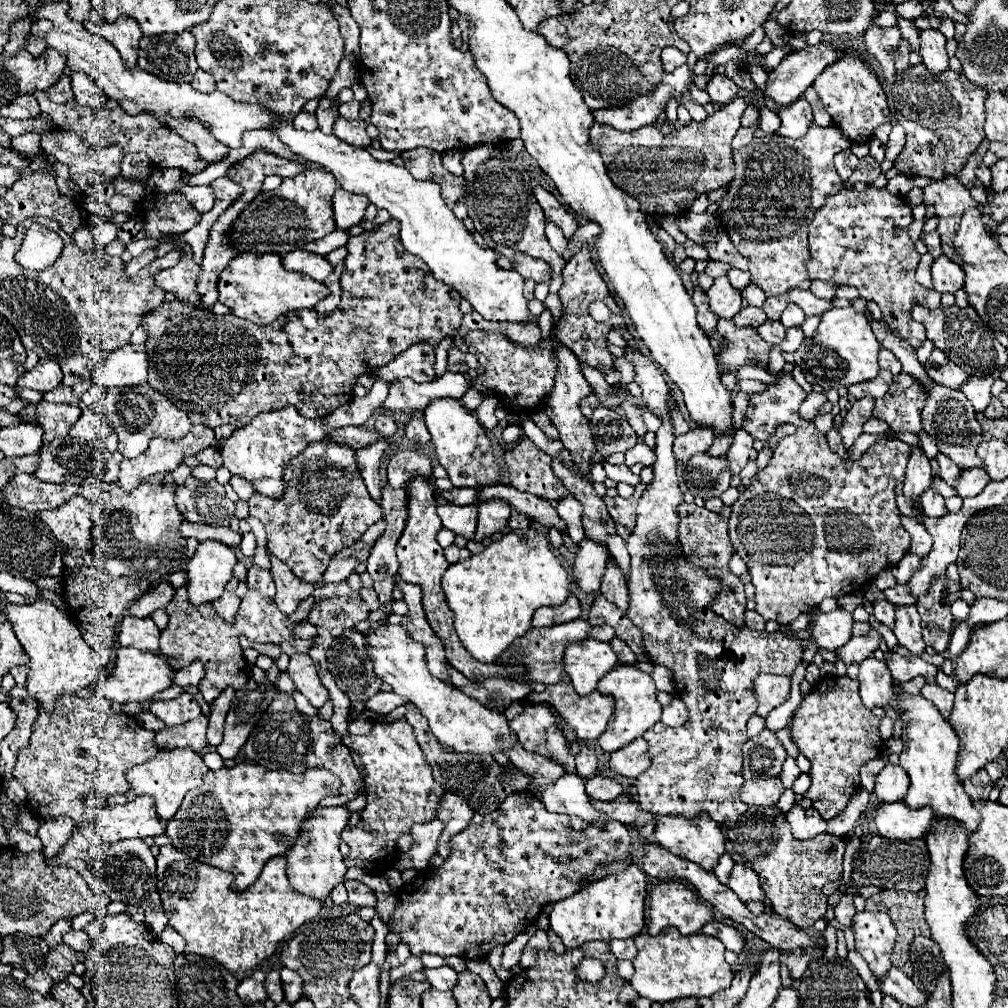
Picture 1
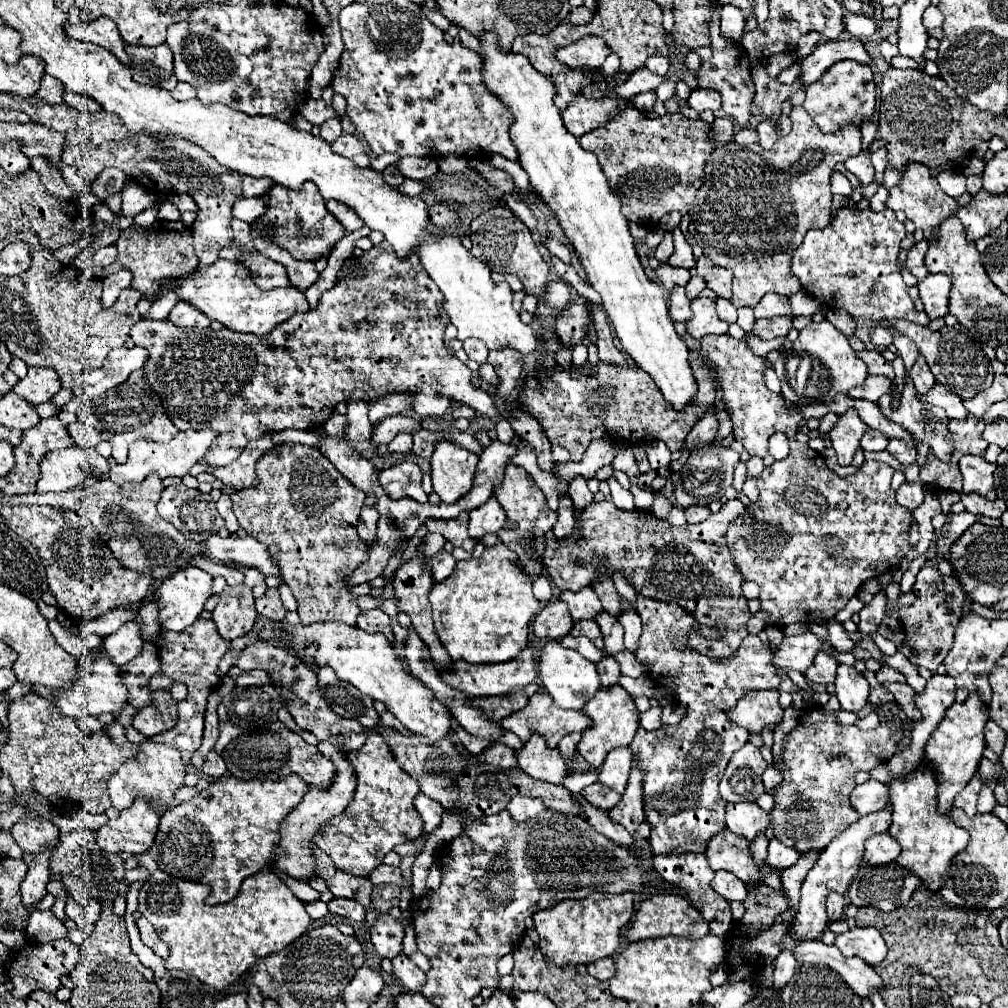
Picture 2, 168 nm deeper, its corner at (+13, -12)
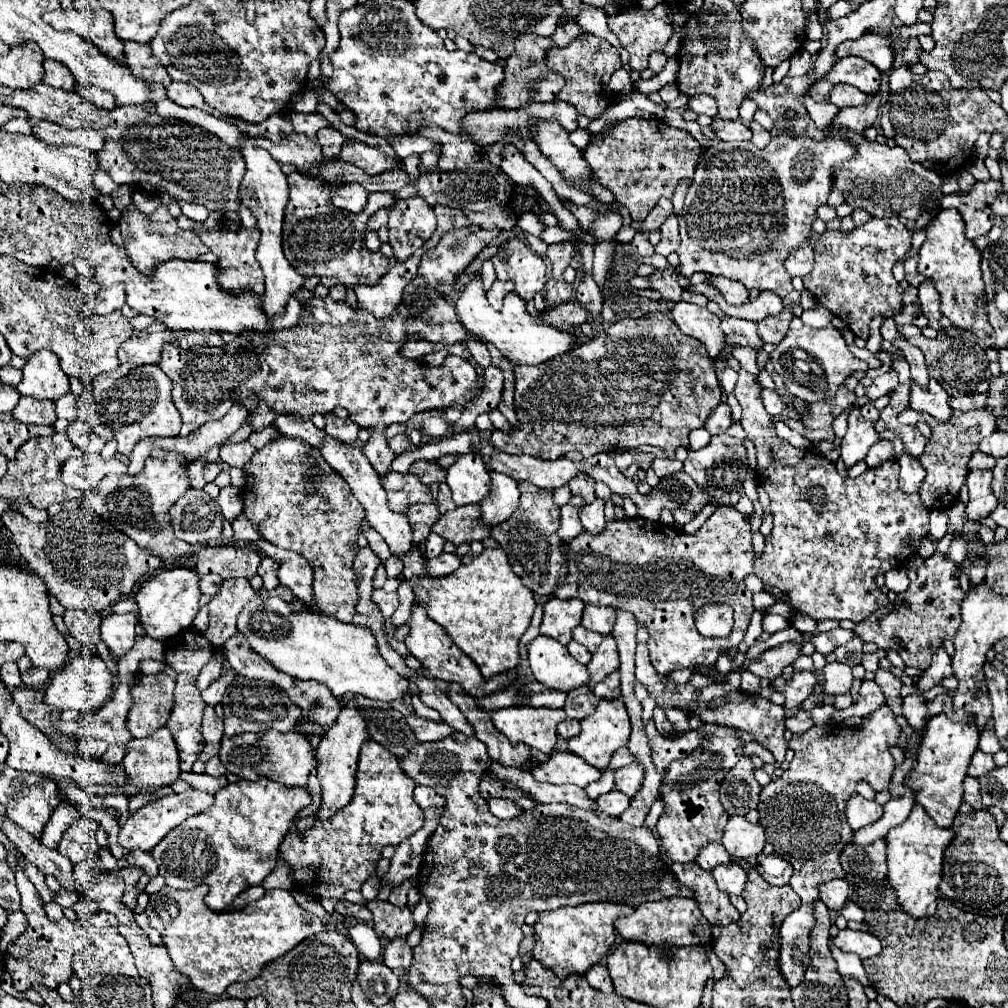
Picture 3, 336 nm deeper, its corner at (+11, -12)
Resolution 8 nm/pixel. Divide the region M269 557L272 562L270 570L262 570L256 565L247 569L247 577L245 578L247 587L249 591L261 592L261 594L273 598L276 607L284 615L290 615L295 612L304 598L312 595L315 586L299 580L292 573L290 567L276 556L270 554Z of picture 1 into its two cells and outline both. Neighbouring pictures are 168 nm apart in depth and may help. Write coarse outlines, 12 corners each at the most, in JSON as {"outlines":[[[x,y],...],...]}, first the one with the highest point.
{"outlines":[[[270,554],[273,600],[284,615],[295,612],[315,586],[299,580]],[[247,569],[249,591],[273,598],[276,585],[270,570]]]}

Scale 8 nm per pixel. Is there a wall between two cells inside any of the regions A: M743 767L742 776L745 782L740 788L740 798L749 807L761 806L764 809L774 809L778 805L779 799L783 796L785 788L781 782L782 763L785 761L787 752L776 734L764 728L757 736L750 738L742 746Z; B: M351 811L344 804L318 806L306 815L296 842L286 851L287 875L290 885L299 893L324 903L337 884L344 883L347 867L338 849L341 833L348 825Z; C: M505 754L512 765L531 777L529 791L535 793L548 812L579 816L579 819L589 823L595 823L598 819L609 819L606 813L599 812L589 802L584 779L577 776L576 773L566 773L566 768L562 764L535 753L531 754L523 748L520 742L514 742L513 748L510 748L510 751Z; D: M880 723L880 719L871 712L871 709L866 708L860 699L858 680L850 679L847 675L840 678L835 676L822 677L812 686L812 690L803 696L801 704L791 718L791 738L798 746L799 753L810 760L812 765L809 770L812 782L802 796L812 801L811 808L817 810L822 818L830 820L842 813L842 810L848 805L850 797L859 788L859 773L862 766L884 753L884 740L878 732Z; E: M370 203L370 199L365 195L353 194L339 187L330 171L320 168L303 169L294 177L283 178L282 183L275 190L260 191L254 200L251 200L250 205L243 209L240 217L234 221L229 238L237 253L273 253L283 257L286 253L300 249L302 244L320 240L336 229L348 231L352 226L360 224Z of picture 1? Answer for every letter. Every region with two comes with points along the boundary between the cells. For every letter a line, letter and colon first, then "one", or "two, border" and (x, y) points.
A: two, border (779, 777), (755, 777), (745, 781)
B: one
C: two, border (567, 773), (563, 773), (554, 781), (542, 788), (538, 788), (534, 792)
D: one
E: two, border (338, 186), (334, 190), (331, 201), (334, 223), (337, 228)

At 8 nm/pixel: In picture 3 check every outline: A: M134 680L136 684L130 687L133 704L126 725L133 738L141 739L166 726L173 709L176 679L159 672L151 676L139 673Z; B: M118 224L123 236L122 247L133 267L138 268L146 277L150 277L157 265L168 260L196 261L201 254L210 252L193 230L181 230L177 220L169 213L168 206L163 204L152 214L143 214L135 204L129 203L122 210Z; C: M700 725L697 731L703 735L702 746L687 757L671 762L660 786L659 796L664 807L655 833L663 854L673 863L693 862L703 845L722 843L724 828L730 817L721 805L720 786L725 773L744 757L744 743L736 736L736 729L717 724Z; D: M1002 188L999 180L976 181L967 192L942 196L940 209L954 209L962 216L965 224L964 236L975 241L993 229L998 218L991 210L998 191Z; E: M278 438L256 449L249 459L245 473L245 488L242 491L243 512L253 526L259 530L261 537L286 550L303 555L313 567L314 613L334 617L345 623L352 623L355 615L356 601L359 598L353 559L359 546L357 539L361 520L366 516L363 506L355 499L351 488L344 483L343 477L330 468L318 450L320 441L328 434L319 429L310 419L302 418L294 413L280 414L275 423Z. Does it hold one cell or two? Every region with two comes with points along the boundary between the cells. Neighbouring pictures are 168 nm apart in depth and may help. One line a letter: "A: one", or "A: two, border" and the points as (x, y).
A: one
B: one
C: one
D: one
E: two, border (280, 435), (305, 439), (317, 448)

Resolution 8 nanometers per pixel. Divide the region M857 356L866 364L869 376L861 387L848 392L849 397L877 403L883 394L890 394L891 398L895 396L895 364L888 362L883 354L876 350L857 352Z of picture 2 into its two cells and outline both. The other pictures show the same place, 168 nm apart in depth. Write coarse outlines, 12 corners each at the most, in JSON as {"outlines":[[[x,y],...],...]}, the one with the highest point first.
{"outlines":[[[876,350],[857,352],[869,375],[882,375],[892,383],[895,396],[895,364]],[[869,375],[850,398],[877,403],[890,394],[892,383],[882,375]]]}

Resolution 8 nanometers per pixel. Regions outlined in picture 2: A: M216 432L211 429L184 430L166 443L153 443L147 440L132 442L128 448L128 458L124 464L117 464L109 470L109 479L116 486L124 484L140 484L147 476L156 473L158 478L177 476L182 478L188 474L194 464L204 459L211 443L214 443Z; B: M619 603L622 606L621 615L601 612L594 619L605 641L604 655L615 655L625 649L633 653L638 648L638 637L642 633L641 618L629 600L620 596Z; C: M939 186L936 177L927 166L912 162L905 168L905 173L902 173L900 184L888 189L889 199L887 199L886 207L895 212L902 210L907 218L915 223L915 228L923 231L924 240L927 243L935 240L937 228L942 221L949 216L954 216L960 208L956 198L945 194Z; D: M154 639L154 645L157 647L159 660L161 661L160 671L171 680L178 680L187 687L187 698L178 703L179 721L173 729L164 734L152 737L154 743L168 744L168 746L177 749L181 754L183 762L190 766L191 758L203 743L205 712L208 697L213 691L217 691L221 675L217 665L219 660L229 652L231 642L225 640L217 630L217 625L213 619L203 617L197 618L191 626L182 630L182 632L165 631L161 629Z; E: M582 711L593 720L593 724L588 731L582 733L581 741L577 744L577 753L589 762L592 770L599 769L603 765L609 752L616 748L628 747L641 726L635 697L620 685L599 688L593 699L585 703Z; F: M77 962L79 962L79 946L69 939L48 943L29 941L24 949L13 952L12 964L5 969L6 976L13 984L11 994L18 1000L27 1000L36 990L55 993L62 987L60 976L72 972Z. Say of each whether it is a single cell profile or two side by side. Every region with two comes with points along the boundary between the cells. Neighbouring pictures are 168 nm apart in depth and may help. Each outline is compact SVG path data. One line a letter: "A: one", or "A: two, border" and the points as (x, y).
A: one
B: two, border (618, 616), (618, 622), (623, 629), (623, 644), (626, 648)
C: one
D: one
E: one
F: one

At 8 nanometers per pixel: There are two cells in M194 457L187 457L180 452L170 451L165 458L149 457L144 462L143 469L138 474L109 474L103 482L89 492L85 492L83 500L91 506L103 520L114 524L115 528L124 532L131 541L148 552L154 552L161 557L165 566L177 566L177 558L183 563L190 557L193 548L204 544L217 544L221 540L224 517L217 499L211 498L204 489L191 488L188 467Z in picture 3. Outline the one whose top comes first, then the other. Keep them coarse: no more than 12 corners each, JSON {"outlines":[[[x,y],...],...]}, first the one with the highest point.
{"outlines":[[[149,457],[83,500],[165,566],[193,547],[168,512],[190,490],[194,457]],[[190,488],[168,515],[175,537],[193,548],[221,540],[221,506]]]}

